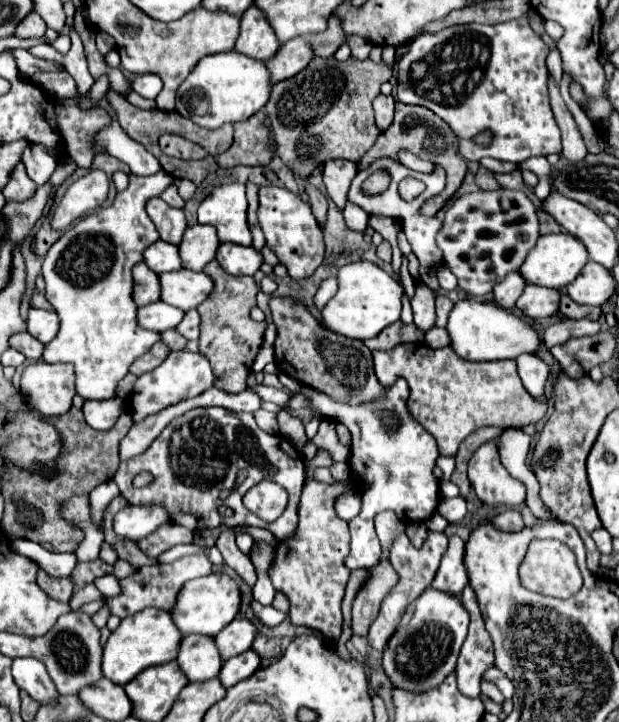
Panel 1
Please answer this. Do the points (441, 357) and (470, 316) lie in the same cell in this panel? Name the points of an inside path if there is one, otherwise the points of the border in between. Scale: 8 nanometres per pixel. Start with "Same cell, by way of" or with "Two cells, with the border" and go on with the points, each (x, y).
Two cells, with the border (449, 347), (456, 353), (456, 356), (468, 362), (515, 359)

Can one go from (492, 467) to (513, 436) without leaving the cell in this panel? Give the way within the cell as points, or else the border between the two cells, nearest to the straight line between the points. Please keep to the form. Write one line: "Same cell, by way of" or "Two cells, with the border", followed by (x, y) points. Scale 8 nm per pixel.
Two cells, with the border (497, 440), (500, 458), (504, 466), (514, 478), (523, 481), (526, 485), (527, 498), (525, 505)

